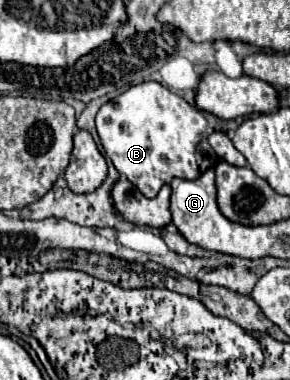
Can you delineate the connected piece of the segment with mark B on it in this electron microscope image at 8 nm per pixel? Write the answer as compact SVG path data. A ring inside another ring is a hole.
M143 82L143 84L131 86L121 96L103 104L97 112L97 134L113 166L119 170L119 174L125 174L127 180L145 198L155 198L161 186L169 184L173 178L195 180L197 176L201 176L207 168L211 168L217 162L211 146L207 144L209 134L207 134L207 120L203 112L187 104L181 96L173 94L159 82Z

